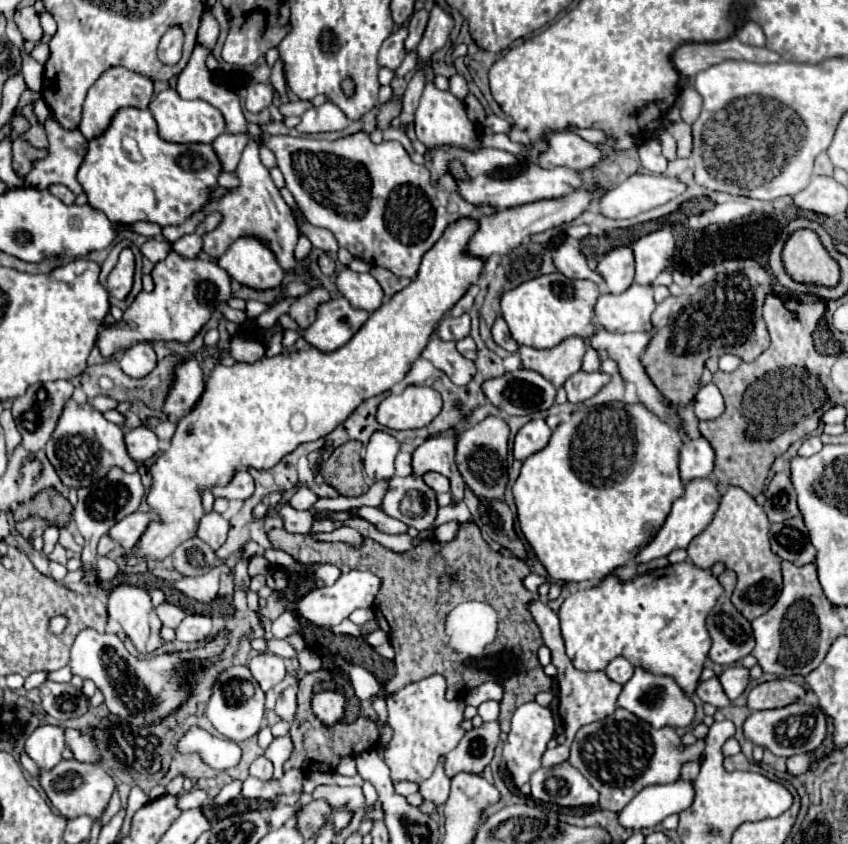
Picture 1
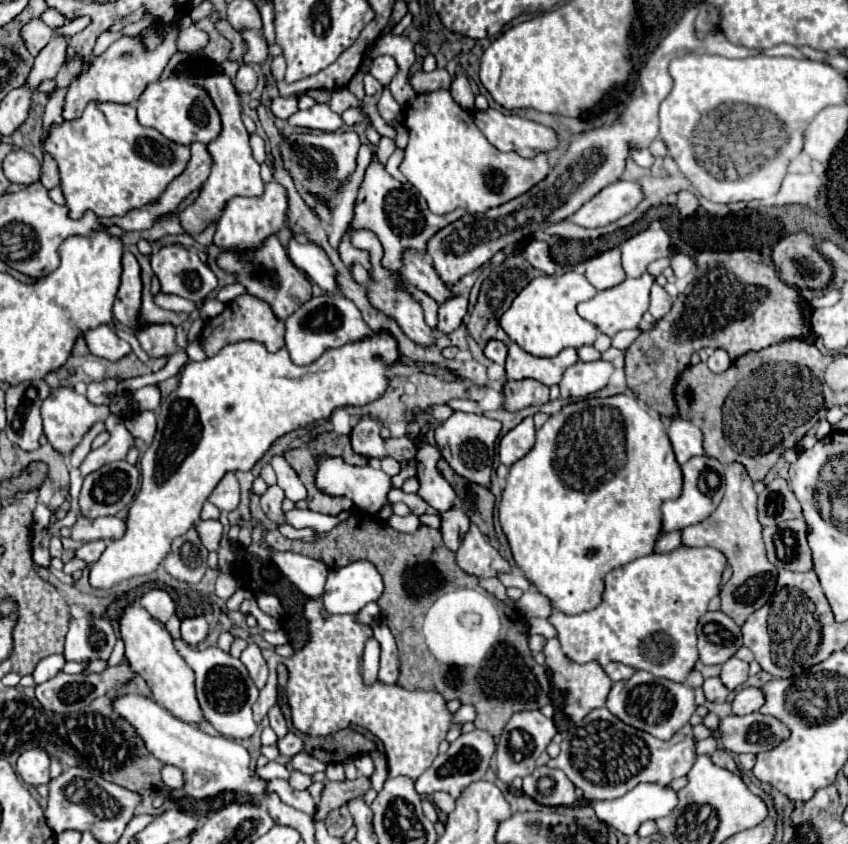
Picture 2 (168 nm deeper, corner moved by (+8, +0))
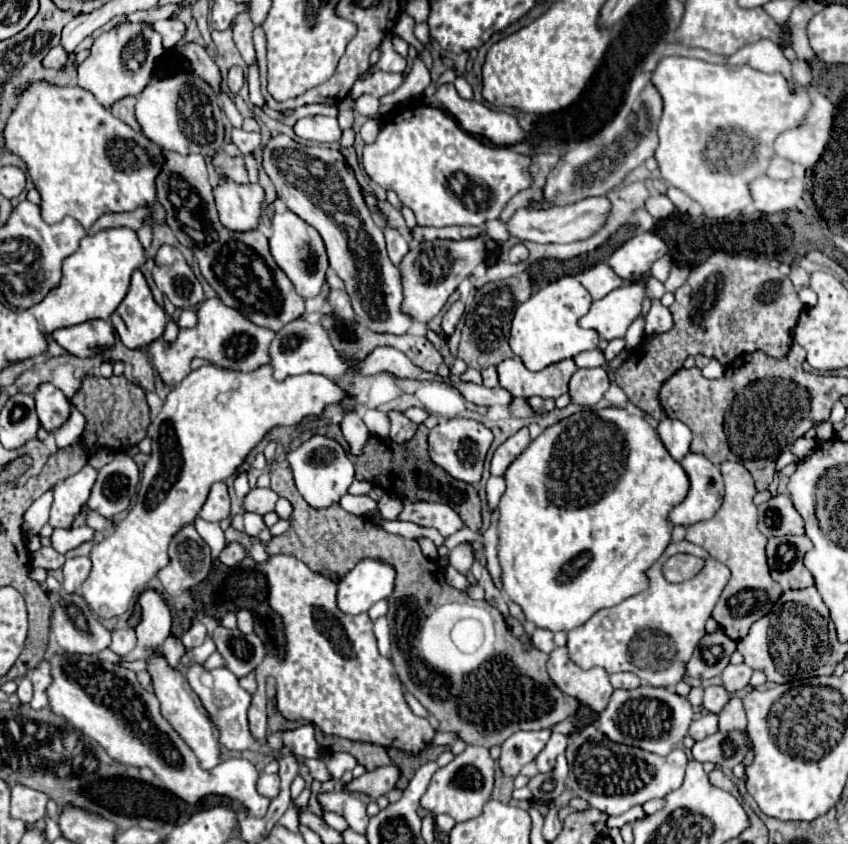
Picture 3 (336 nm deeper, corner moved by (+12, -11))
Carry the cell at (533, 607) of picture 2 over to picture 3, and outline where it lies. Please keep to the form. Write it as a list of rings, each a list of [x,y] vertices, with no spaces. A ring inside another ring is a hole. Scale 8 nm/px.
[[[534,628],[534,632],[532,632],[532,644],[534,644],[534,648],[538,648],[538,650],[542,650],[542,652],[552,652],[554,650],[554,642],[552,642],[552,632],[550,630],[546,630],[546,628]]]

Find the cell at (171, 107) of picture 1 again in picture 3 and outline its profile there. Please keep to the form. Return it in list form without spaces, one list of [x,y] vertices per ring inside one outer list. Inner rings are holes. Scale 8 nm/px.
[[[176,74],[172,78],[150,82],[136,100],[136,120],[146,138],[150,138],[160,148],[170,150],[170,152],[178,152],[178,154],[198,152],[198,154],[206,156],[206,154],[218,150],[224,142],[224,112],[218,106],[218,96],[196,74]]]

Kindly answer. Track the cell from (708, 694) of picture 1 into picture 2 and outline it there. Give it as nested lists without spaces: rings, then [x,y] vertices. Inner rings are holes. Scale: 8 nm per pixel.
[[[710,677],[704,681],[704,695],[708,701],[716,701],[716,703],[724,703],[728,699],[728,689],[724,687],[724,683],[720,681],[720,677]]]

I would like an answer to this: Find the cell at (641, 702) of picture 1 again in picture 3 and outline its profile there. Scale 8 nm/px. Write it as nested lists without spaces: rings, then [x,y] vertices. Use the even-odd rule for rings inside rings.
[[[638,686],[636,690],[614,690],[606,710],[598,716],[596,728],[602,730],[612,742],[636,746],[636,748],[666,756],[688,734],[692,716],[694,716],[694,710],[688,698],[678,696],[668,688]]]

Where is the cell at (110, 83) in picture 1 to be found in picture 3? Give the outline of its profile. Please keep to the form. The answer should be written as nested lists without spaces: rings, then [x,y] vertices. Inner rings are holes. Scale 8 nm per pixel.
[[[120,24],[92,44],[90,56],[78,66],[78,86],[92,92],[104,108],[112,108],[126,96],[138,96],[152,78],[158,58],[164,54],[162,36],[146,28],[146,24]]]

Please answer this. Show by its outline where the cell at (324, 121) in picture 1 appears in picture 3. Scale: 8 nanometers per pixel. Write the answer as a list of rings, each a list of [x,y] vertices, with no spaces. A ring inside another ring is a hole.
[[[306,116],[294,124],[294,134],[304,140],[314,140],[314,142],[338,142],[342,130],[336,118]]]

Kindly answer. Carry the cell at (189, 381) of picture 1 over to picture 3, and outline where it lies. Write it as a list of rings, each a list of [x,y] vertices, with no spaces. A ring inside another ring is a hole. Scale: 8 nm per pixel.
[[[136,270],[136,272],[132,274],[128,294],[124,296],[124,300],[120,302],[120,306],[118,306],[116,312],[112,314],[114,330],[116,330],[118,336],[122,338],[124,346],[128,346],[130,350],[142,350],[142,352],[146,352],[148,346],[150,346],[154,340],[162,338],[162,334],[164,334],[164,330],[166,330],[166,322],[168,322],[168,318],[166,318],[164,310],[154,302],[152,292],[150,292],[150,288],[148,288],[142,272]]]

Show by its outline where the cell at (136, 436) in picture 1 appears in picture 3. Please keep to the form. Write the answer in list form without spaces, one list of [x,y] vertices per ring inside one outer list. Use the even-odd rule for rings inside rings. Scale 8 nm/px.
[[[90,464],[54,486],[54,504],[50,510],[50,524],[54,528],[68,528],[74,516],[82,510],[94,486],[98,470]]]

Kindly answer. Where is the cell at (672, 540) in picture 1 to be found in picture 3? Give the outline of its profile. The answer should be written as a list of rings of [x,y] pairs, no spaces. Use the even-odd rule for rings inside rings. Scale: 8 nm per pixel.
[[[688,454],[680,464],[690,480],[690,490],[688,496],[670,512],[670,522],[674,526],[692,526],[710,520],[720,508],[724,496],[720,468],[702,454]]]

